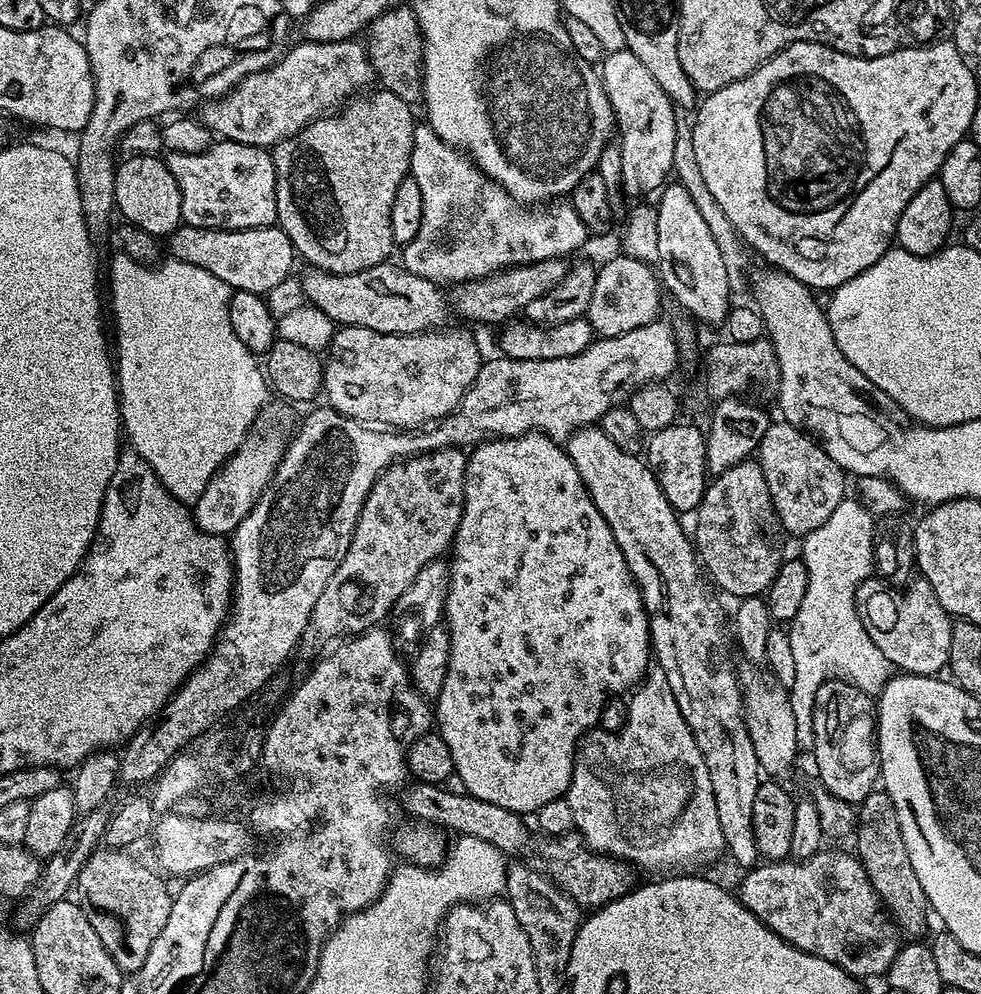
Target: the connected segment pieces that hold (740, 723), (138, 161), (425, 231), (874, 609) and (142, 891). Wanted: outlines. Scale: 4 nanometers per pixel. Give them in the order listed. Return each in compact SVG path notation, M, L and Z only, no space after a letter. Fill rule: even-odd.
M603 427L575 429L566 441L566 451L594 506L598 506L602 518L606 518L626 558L626 566L632 571L632 577L640 588L644 609L648 611L648 635L655 663L666 674L674 702L678 702L678 710L682 710L682 718L686 718L686 726L690 726L698 742L698 750L702 750L702 758L706 758L706 766L710 770L710 786L714 786L714 802L718 806L718 822L724 835L724 848L741 864L741 869L747 870L761 859L758 846L755 845L751 814L755 795L762 781L762 769L754 754L754 742L750 738L748 727L744 725L744 701L737 673L715 672L712 669L712 655L720 644L720 612L708 597L709 585L702 575L693 541L689 533L688 536L684 533L684 528L680 525L681 517L676 509L668 505L666 494L662 494L647 463L639 455L623 452L621 448L614 446L614 441L604 433Z
M159 155L128 156L119 161L114 182L116 202L115 211L134 227L146 230L146 233L157 238L167 238L179 228L182 221L182 194L174 174L170 174L167 163Z
M426 122L417 123L410 158L410 178L422 190L422 226L408 244L403 245L402 264L410 274L432 280L439 286L475 282L493 272L516 268L519 264L537 264L543 260L568 258L590 239L588 228L568 202L548 202L543 206L525 206L506 194L459 148L452 148Z
M880 578L862 581L856 591L856 609L860 615L870 642L886 654L893 669L914 676L934 676L948 668L950 634L953 617L938 602L938 594L930 590L930 582L923 578L916 581L904 593L895 592L891 583Z
M97 848L82 866L75 886L81 896L79 906L90 926L94 926L94 934L102 938L102 946L106 946L110 958L114 958L125 974L137 972L142 962L146 962L154 938L162 934L162 926L166 926L166 918L170 918L174 899L173 893L168 893L164 885L165 877L159 871L139 864L132 854L119 848Z

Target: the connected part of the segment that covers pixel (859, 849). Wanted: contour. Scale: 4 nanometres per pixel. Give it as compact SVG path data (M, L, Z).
M874 790L858 805L854 828L856 828L854 854L864 863L866 874L876 891L876 897L886 909L892 923L905 937L906 935L908 938L923 937L920 935L928 924L930 912L928 899L922 890L922 882L918 882L918 874L914 874L914 866L910 866L910 854L906 854L906 842L902 842L902 830L898 826L898 814L887 792Z

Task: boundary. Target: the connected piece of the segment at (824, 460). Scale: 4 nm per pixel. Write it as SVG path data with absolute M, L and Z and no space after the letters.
M788 421L769 423L757 448L756 459L768 484L771 507L775 508L785 530L797 538L822 526L846 498L846 473L826 454L819 441Z

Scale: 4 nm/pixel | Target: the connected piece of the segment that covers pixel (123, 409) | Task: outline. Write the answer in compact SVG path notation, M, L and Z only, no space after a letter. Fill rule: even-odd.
M123 250L117 251L117 256L113 258L112 265L108 268L108 280L112 283L112 312L116 315L116 344L114 340L114 348L120 351L120 360L118 356L118 399L120 401L120 418L122 421L123 431L126 433L132 442L131 447L139 454L139 456L150 465L154 470L156 476L161 482L166 486L169 493L172 496L178 497L179 500L185 502L195 501L197 496L202 494L202 490L210 482L212 475L217 472L217 470L224 465L225 460L229 456L236 453L237 450L244 447L244 441L248 439L250 433L253 431L254 425L257 423L256 415L264 408L264 403L267 402L268 396L270 397L270 385L266 379L265 373L256 365L257 357L253 352L246 346L242 346L242 341L239 340L238 334L234 334L234 326L231 325L230 321L230 298L233 294L233 289L226 282L222 282L222 278L214 278L214 274L210 271L204 270L198 266L192 266L189 263L184 263L181 260L167 259L161 268L147 268L144 264L139 264L137 257L135 255L129 254Z

